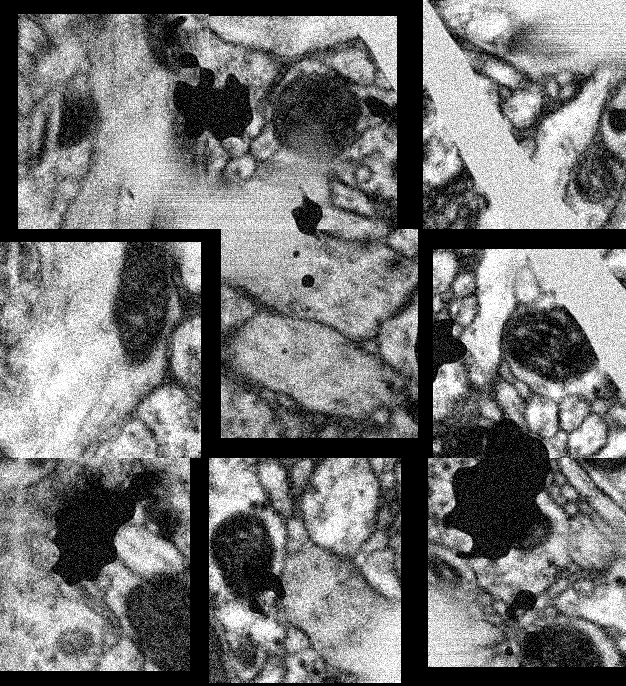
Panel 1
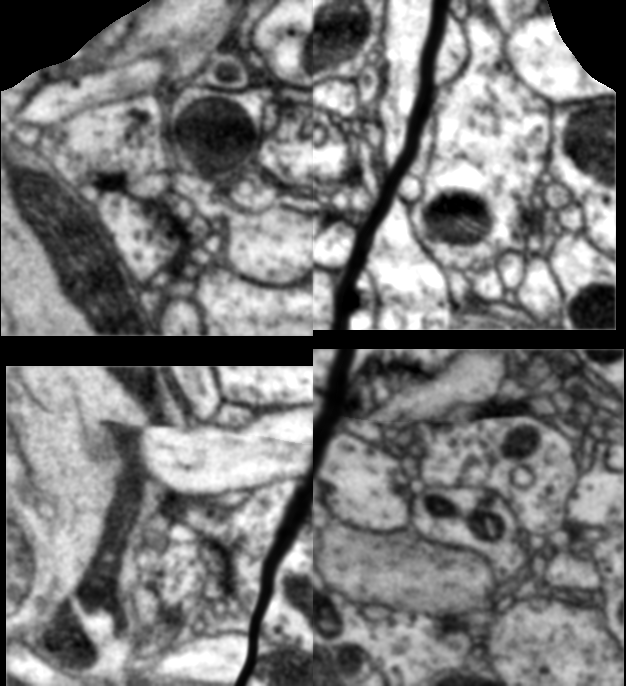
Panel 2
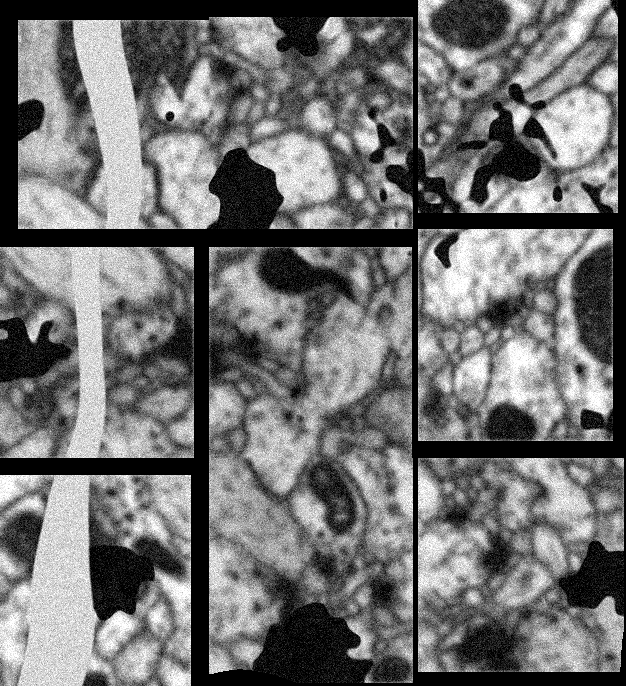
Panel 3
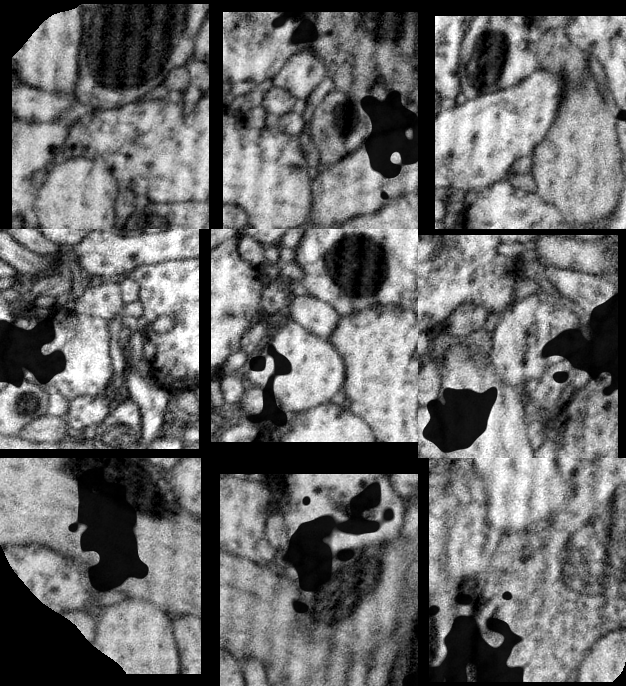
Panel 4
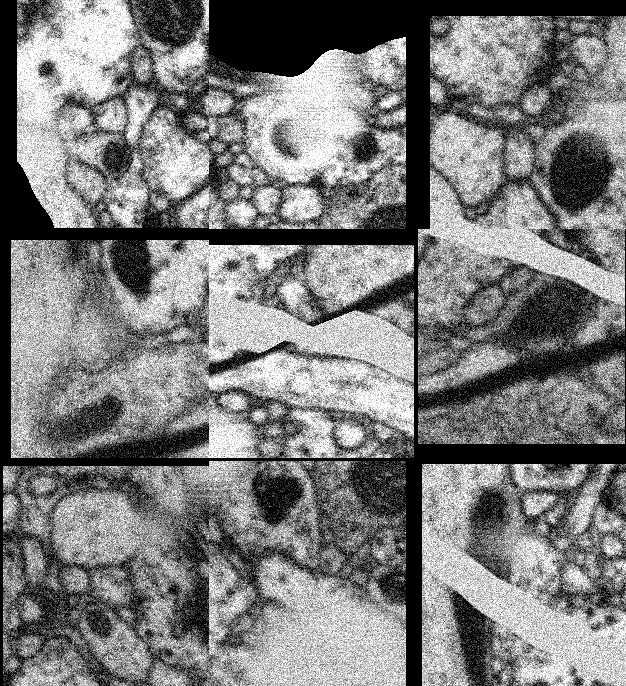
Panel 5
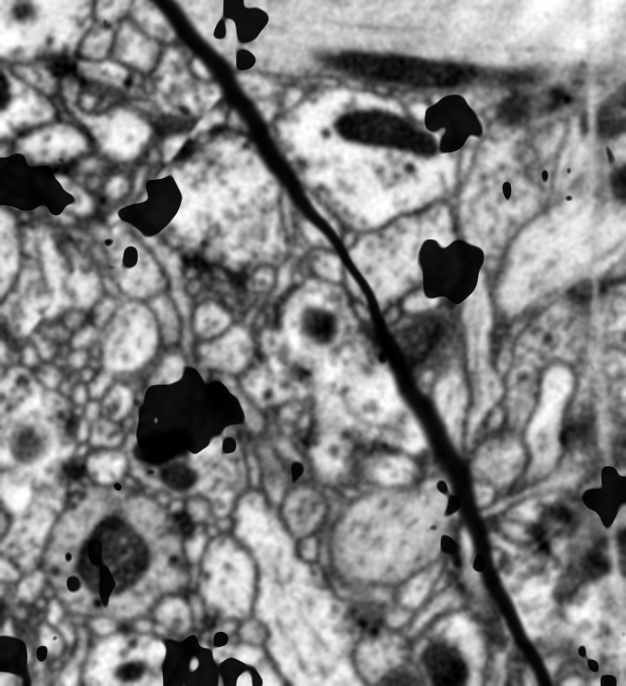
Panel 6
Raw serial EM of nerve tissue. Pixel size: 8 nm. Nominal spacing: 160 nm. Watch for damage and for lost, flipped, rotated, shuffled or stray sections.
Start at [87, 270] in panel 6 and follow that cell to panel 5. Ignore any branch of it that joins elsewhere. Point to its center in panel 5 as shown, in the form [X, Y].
[113, 586]

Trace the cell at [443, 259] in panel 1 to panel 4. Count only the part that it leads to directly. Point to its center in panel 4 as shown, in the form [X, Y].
[318, 317]

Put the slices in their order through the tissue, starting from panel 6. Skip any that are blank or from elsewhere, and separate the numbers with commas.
6, 5, 4, 3, 2, 1

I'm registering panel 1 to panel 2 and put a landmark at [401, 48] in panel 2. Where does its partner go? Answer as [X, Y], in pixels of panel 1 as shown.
[601, 89]

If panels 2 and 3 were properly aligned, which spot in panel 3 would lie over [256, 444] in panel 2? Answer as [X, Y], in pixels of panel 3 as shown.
[151, 286]

